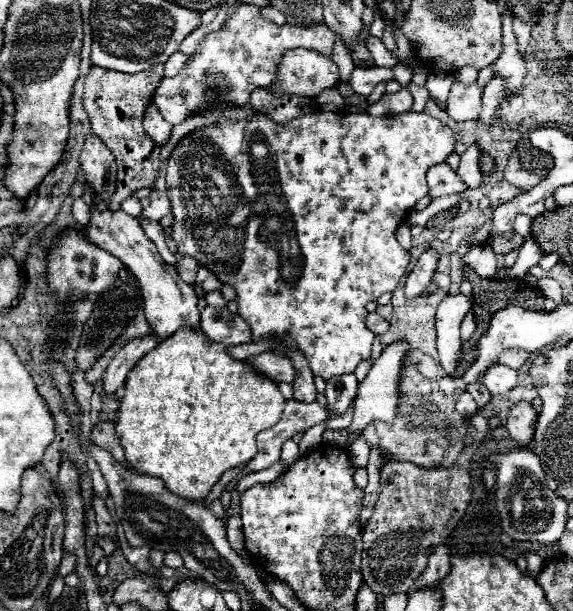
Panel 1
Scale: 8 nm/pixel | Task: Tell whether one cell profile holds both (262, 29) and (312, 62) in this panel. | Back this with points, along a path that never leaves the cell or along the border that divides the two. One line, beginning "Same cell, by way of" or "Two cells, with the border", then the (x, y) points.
Two cells, with the border (275, 85), (281, 59), (287, 51), (298, 48), (311, 49), (312, 51), (318, 51), (318, 53), (326, 57), (331, 57)

